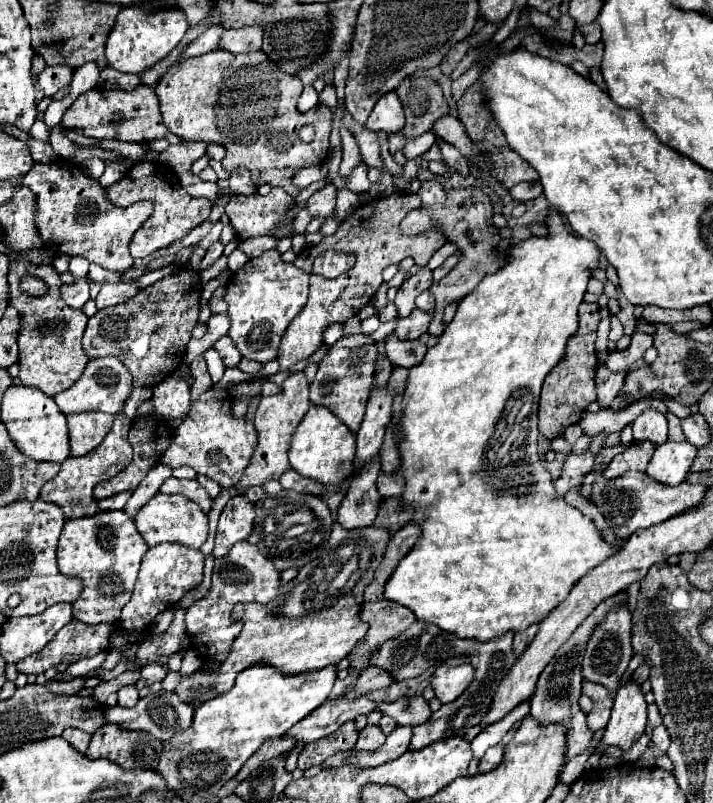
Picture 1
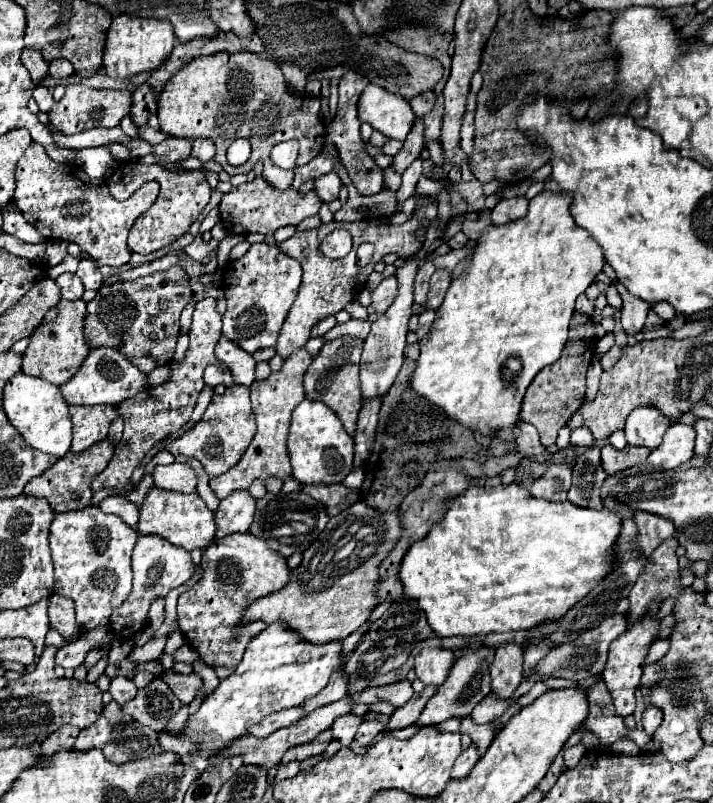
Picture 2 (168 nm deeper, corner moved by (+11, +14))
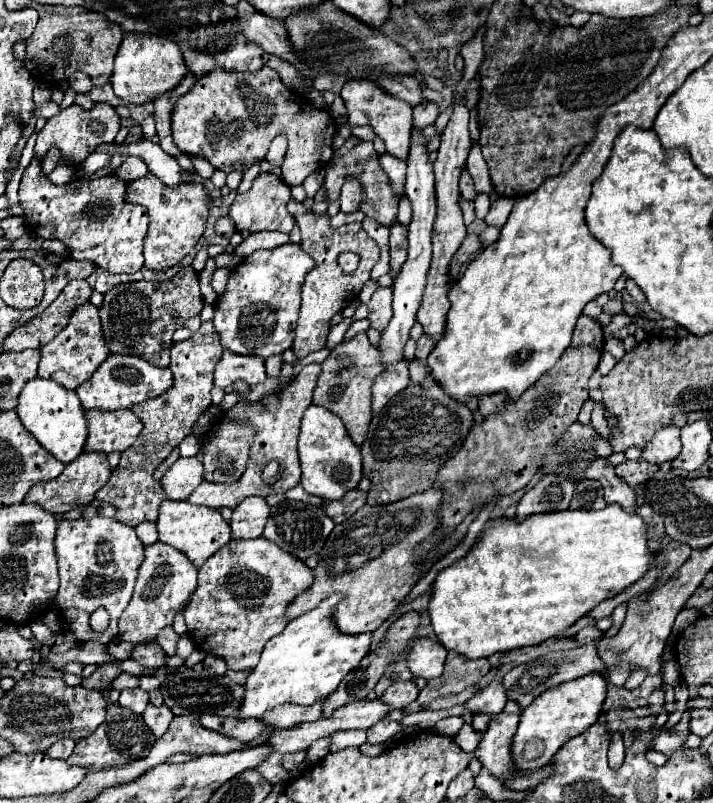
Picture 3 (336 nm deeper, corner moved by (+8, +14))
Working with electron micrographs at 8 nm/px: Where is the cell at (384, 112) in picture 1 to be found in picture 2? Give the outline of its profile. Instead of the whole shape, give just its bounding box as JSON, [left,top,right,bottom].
[358,83,416,141]

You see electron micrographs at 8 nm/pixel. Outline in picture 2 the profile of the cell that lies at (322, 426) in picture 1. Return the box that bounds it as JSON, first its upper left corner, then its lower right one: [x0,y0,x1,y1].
[288,399,354,485]

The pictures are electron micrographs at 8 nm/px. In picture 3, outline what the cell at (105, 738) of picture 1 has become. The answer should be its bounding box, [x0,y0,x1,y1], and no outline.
[67,705,155,771]

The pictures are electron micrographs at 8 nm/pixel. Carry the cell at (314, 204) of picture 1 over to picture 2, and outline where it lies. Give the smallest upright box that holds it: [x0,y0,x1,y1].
[314,171,342,203]

